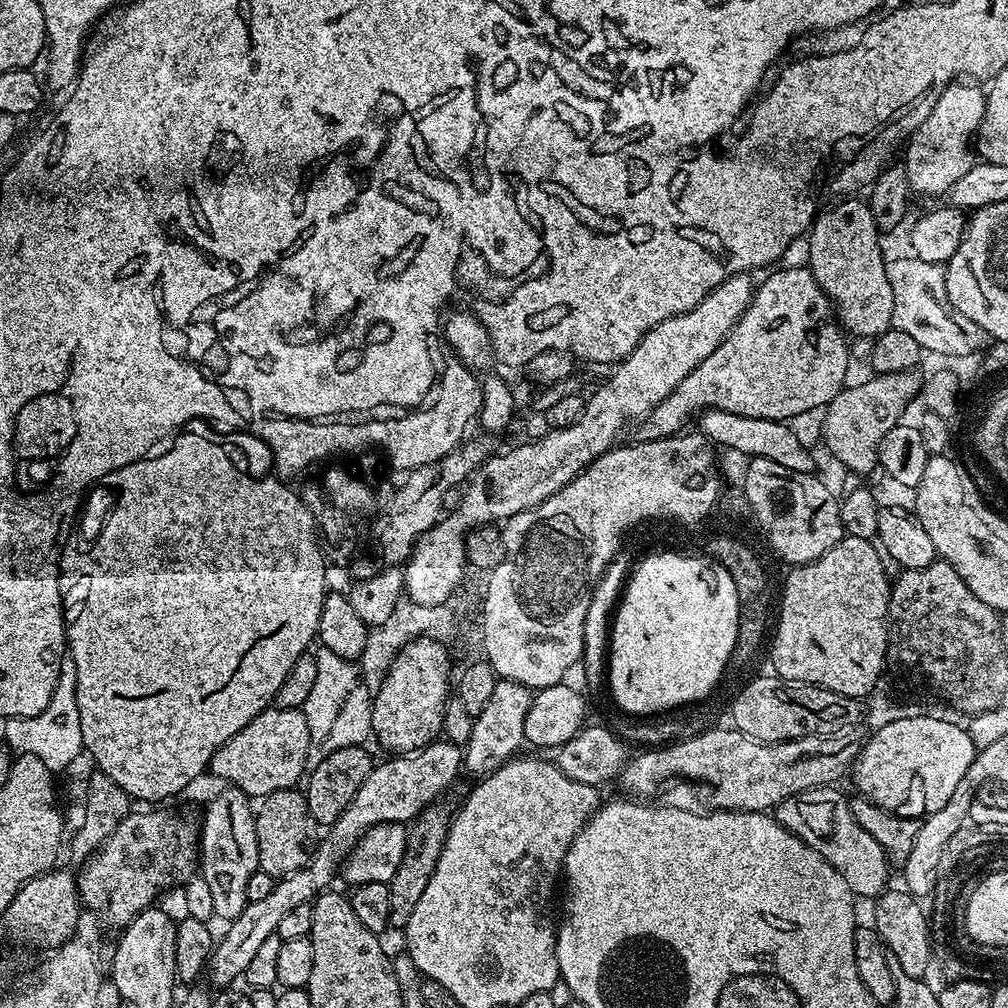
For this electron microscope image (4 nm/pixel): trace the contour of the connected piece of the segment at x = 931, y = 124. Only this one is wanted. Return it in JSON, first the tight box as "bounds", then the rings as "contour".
{"bounds":[902,82,985,197],"contour":[[[972,82],[948,85],[940,93],[926,122],[922,122],[922,126],[918,126],[918,130],[908,137],[902,163],[908,175],[909,189],[915,195],[917,192],[920,196],[943,197],[954,186],[954,182],[958,182],[958,178],[972,168],[974,141],[984,117],[985,95],[985,89]]]}

